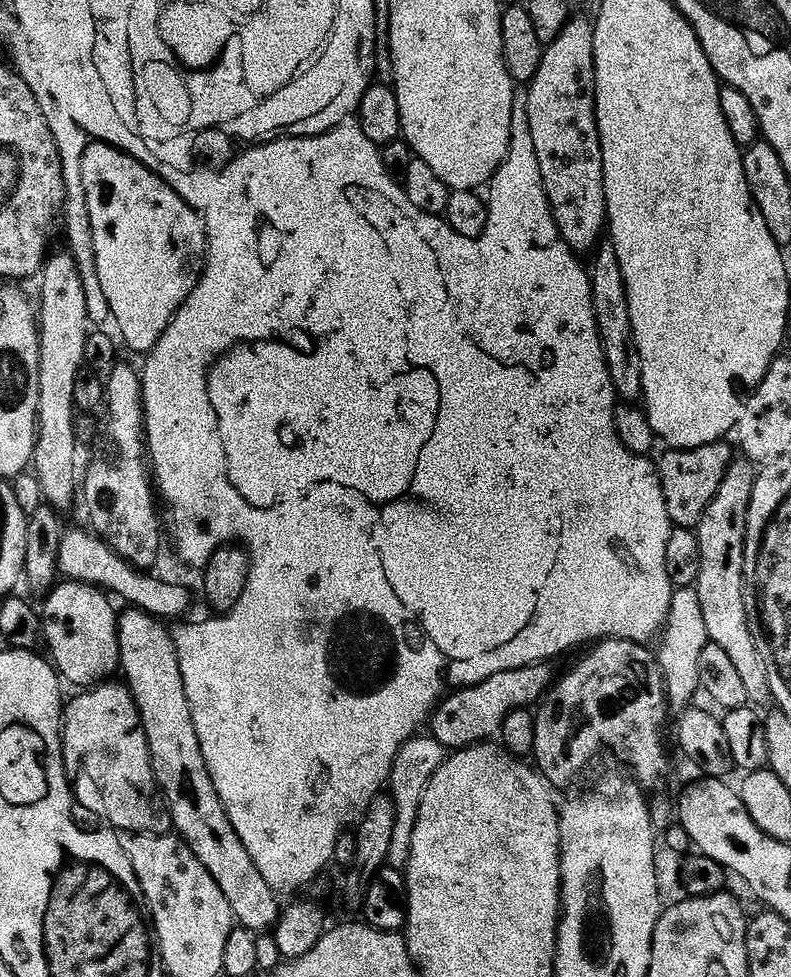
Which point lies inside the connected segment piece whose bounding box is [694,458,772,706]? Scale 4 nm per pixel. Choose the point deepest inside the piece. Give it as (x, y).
(720, 531)

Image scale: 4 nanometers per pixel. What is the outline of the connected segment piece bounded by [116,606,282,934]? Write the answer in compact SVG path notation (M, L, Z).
M128 606L119 613L116 633L120 651L119 671L124 672L123 683L128 693L132 695L132 701L135 702L140 715L140 725L146 734L146 742L150 750L152 773L156 779L157 789L162 793L168 805L173 829L188 845L194 858L198 858L198 862L206 866L210 878L218 882L218 890L226 894L226 902L230 902L230 910L235 923L241 928L251 928L257 934L263 933L263 928L271 929L277 921L282 904L276 901L277 893L266 882L266 878L258 874L258 866L254 866L254 858L250 858L246 846L242 846L242 838L238 838L218 798L218 790L214 790L210 770L206 770L206 762L202 758L202 746L198 746L198 734L194 734L194 718L190 714L190 702L182 686L182 674L178 670L178 654L174 642L171 641L169 629L150 613Z

